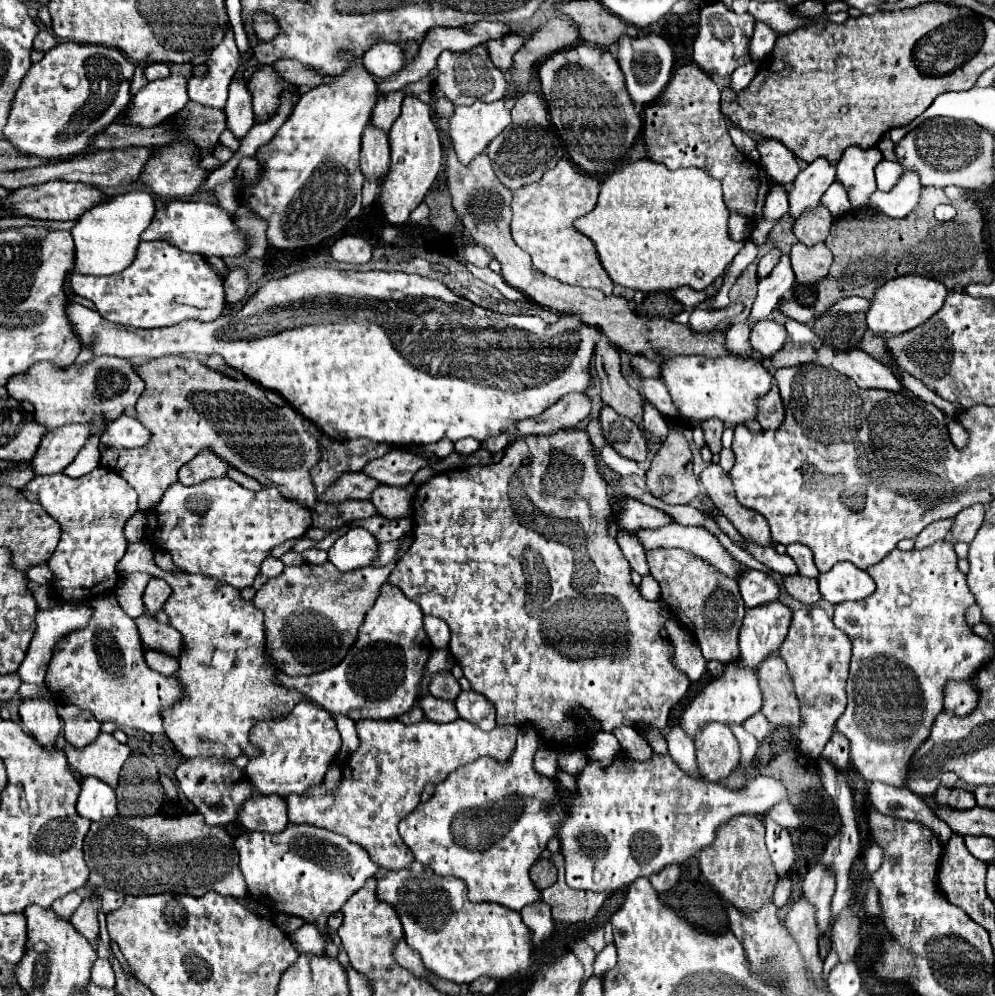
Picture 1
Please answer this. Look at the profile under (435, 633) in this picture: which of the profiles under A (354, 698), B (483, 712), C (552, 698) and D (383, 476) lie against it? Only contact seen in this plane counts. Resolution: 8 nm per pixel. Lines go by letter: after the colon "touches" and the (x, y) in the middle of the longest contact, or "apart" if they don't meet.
A: touches (426, 632)
B: apart
C: touches (445, 622)
D: apart

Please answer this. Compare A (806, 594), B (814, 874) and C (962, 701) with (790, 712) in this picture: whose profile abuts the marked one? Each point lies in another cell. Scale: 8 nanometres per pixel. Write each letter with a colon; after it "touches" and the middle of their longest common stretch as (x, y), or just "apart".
A: apart
B: apart
C: apart

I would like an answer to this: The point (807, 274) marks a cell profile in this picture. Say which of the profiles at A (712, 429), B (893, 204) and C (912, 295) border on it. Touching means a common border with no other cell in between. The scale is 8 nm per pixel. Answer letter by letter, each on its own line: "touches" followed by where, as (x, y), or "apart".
A: apart
B: apart
C: apart

